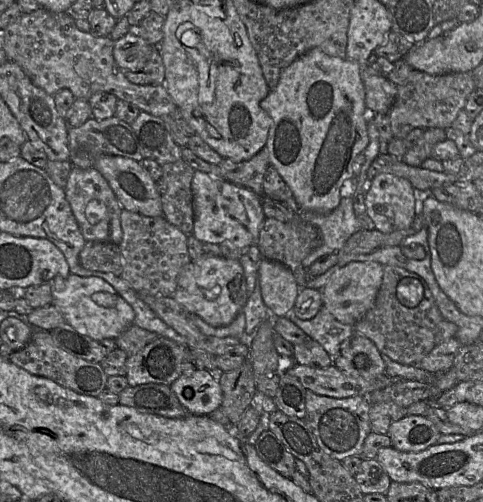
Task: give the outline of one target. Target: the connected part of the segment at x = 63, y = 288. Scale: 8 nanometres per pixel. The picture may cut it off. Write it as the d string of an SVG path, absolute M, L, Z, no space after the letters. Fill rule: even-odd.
M70 273L63 278L55 276L48 281L52 288L53 304L63 315L65 322L77 329L82 334L94 340L116 339L134 322L135 312L107 281L100 277L82 277ZM96 292L107 292L113 296L114 304L110 307L103 307L92 300Z

